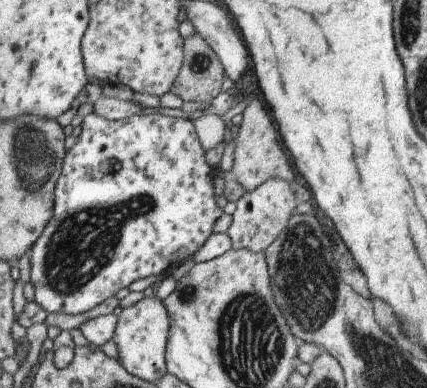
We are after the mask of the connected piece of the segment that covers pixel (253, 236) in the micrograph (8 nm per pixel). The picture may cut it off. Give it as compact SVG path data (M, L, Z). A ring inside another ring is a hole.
M269 179L255 191L244 193L236 202L232 223L226 231L231 238L232 247L236 250L249 249L253 253L263 252L285 229L295 212L296 204L296 195L292 185L283 179Z

